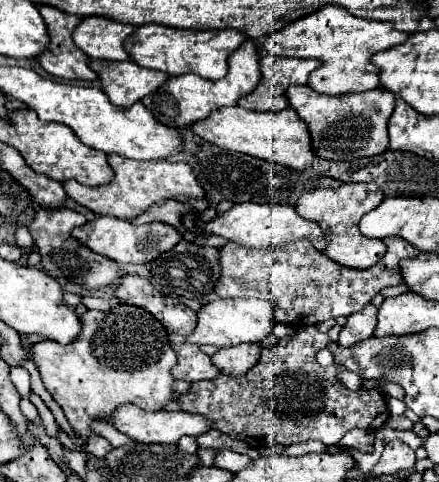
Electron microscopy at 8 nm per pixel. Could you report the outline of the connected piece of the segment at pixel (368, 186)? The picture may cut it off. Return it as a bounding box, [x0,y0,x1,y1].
[297,177,385,269]

